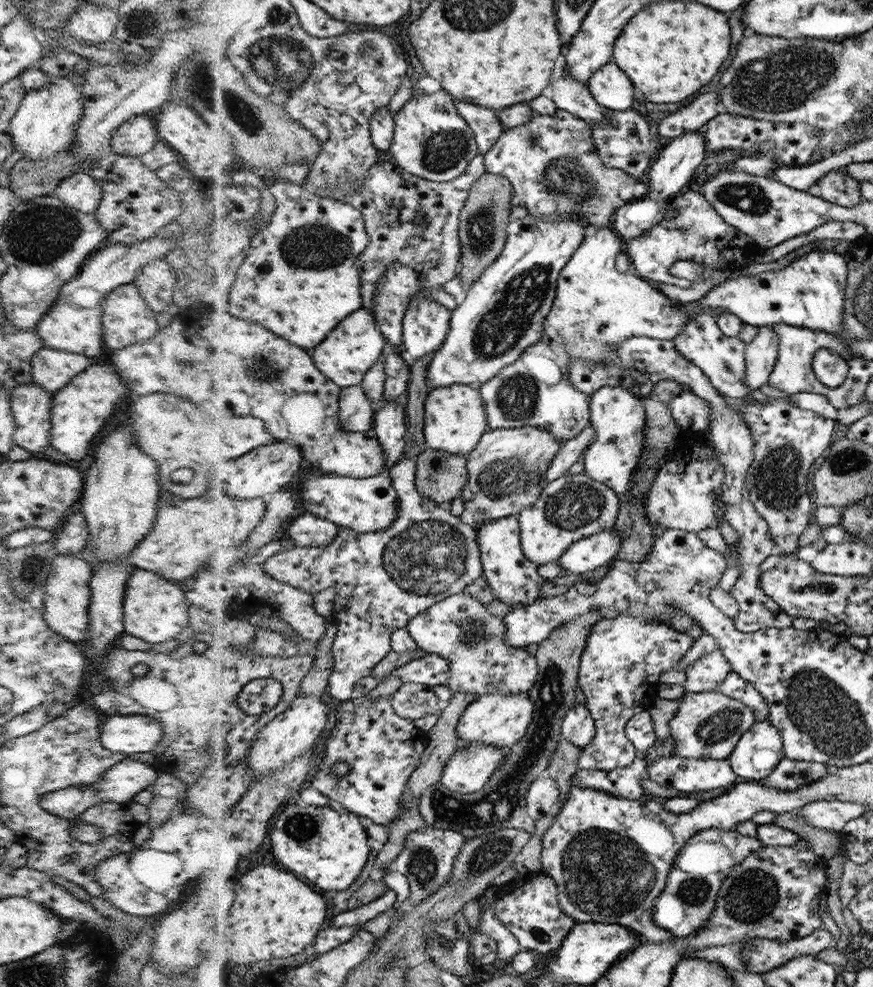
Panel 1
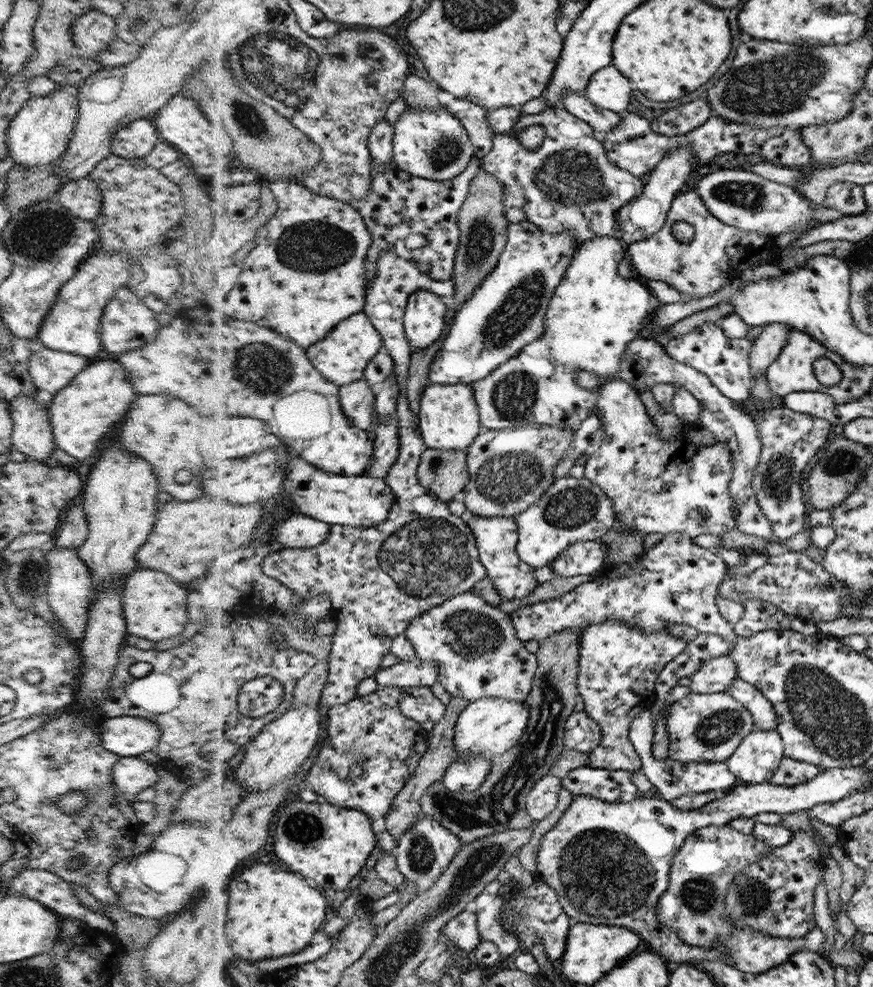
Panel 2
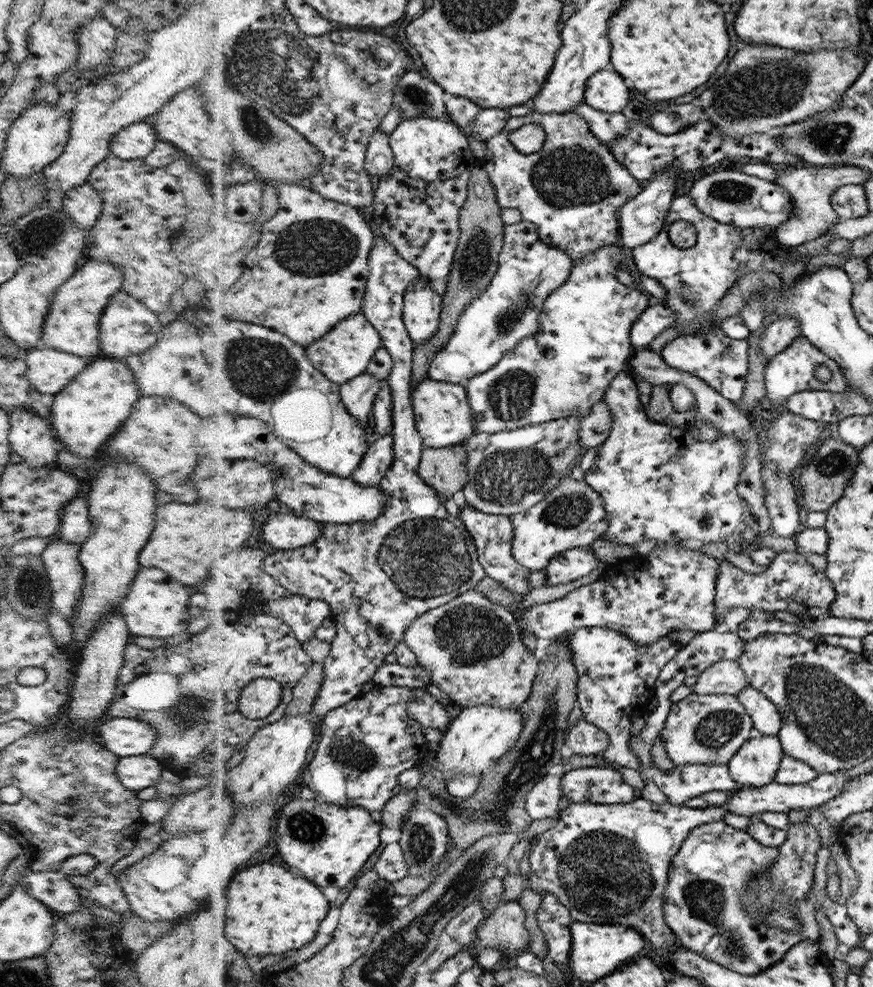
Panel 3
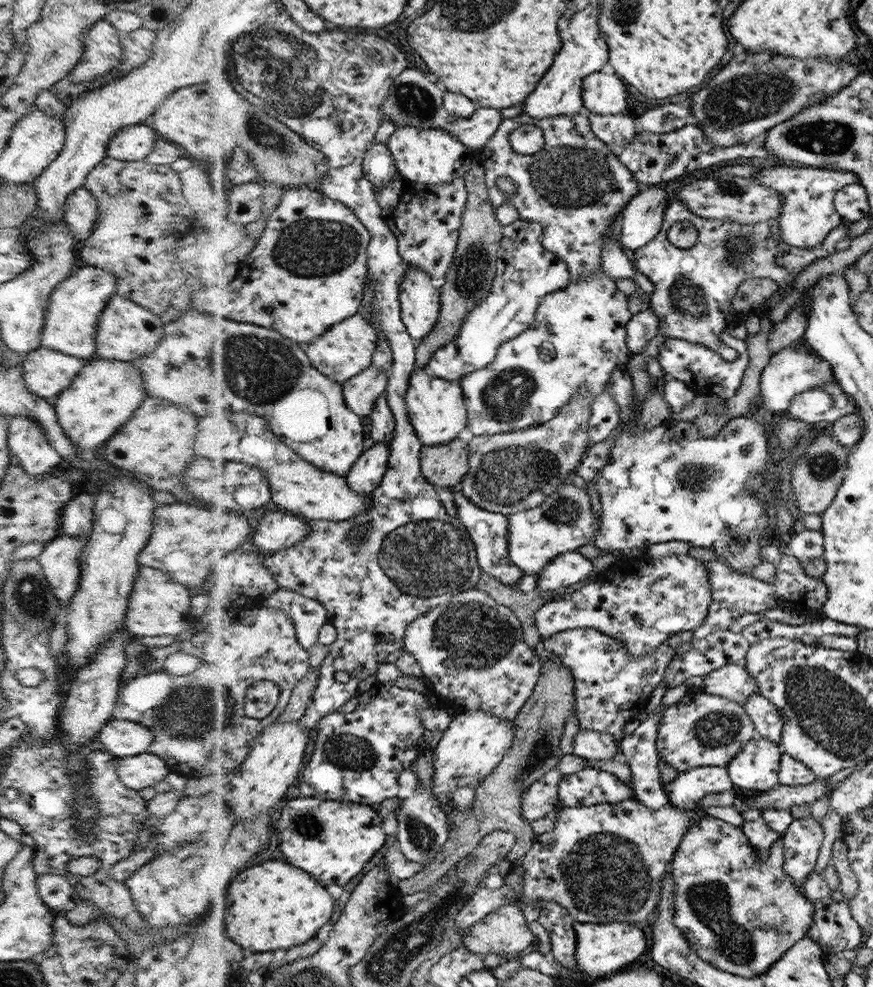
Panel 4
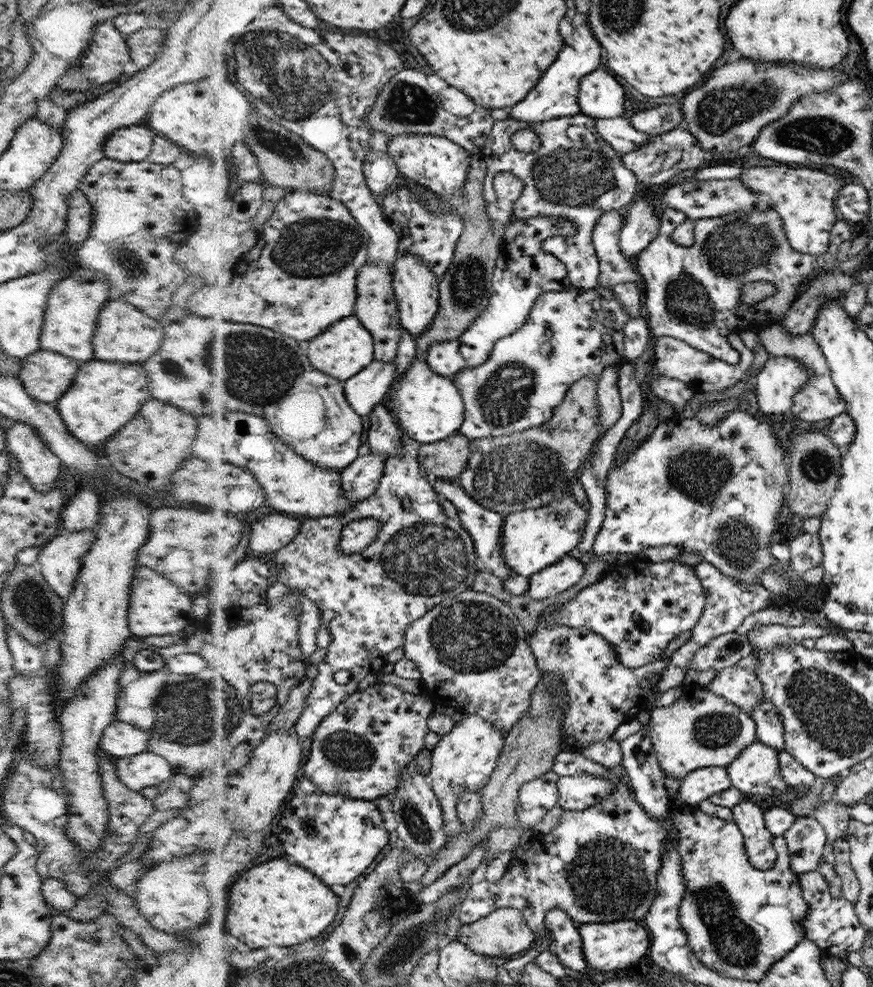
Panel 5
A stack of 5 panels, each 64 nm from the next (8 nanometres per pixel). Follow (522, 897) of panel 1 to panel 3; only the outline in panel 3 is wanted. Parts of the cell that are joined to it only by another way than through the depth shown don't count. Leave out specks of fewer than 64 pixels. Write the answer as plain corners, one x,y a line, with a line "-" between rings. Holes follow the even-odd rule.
540,892
542,904
536,912
536,920
546,944
548,944
548,959
556,964
569,964
572,946
570,928
573,920
569,910
549,892

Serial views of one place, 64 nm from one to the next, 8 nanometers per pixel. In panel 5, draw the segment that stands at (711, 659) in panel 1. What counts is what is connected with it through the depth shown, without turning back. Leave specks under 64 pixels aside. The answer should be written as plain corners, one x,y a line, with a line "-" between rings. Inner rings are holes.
738,664
718,671
708,688
718,696
733,701
746,713
753,712
765,700
765,689
761,680
758,680
753,671

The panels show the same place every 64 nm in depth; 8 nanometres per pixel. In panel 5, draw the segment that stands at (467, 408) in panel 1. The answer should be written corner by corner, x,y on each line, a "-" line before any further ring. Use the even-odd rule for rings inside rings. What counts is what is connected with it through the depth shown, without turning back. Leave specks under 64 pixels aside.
420,355
414,362
414,368
406,372
400,385
393,392
391,399
387,401
390,412
396,416
399,427
410,433
410,437
418,440
424,446
428,444
441,443
448,440
450,436
456,436
461,432
465,422
464,397
457,382
450,377
441,376
430,368
427,360

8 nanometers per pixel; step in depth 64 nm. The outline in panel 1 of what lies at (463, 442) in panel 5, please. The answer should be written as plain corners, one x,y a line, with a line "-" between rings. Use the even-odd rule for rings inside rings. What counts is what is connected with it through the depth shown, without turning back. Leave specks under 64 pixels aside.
428,448
419,456
417,485
438,507
452,504
463,494
468,480
468,459
464,455

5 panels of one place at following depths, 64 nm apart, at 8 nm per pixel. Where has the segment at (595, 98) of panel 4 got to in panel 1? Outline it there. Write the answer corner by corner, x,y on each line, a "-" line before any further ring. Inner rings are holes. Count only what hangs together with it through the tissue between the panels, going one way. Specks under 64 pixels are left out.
616,63
605,64
588,79
588,87
598,105
609,110
628,110
636,94
632,88
633,81

